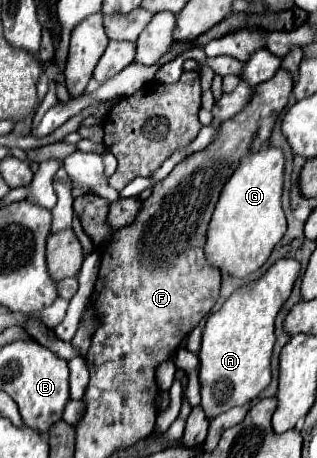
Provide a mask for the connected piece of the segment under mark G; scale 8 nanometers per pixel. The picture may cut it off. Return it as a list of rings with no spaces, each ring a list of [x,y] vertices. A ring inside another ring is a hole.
[[[266,146],[256,154],[248,154],[232,178],[226,182],[220,202],[216,204],[208,238],[206,258],[208,264],[234,278],[246,278],[262,268],[272,248],[286,232],[286,218],[280,204],[284,186],[284,154],[278,148]]]

